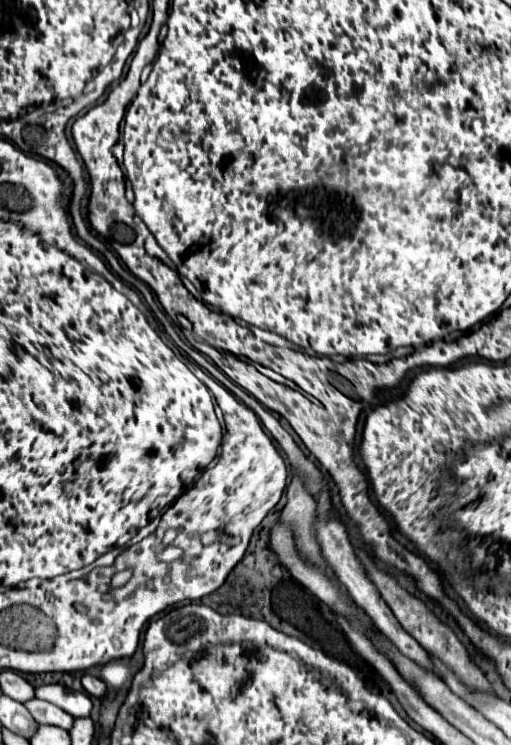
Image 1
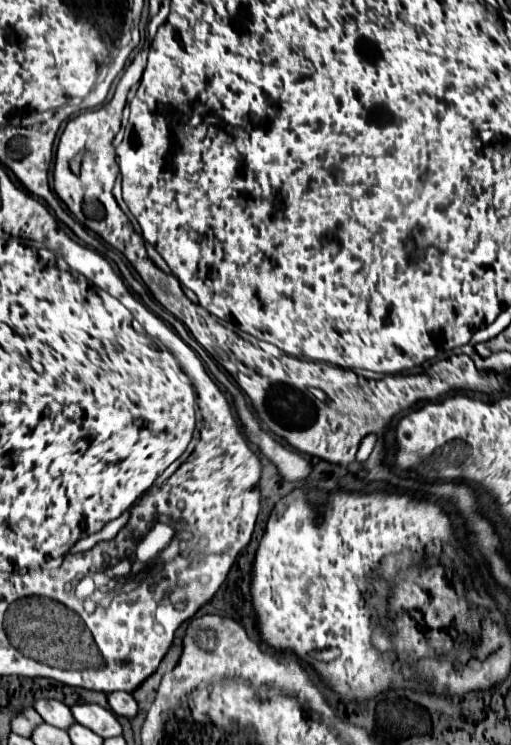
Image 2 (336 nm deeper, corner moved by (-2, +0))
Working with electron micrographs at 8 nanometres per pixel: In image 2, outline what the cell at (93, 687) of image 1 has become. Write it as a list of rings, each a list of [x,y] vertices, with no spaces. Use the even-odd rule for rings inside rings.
[[[123,691],[109,693],[109,695],[107,695],[107,701],[109,701],[111,709],[113,709],[117,715],[123,715],[123,717],[129,717],[129,719],[137,715],[137,703],[135,703],[135,699],[131,697],[131,693],[123,693]]]

